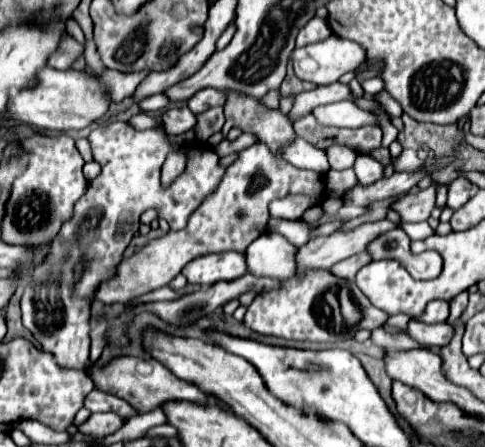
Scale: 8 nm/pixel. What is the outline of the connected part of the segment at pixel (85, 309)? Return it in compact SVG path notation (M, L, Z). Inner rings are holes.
M115 121L93 129L87 139L93 159L101 165L101 173L89 181L87 195L75 203L73 217L63 223L57 239L47 247L47 259L35 267L31 279L25 279L21 295L23 325L35 335L45 351L55 355L61 367L69 369L85 369L89 363L93 291L97 291L99 283L117 275L123 251L139 227L139 215L155 207L159 217L167 219L171 231L179 231L187 225L187 219L203 199L215 191L227 171L227 167L219 163L219 155L213 147L195 147L189 151L183 175L179 175L171 187L163 189L159 183L161 165L167 153L177 147L171 147L161 131L137 131L129 123ZM79 263L83 263L85 269L81 277L75 279L75 267Z

